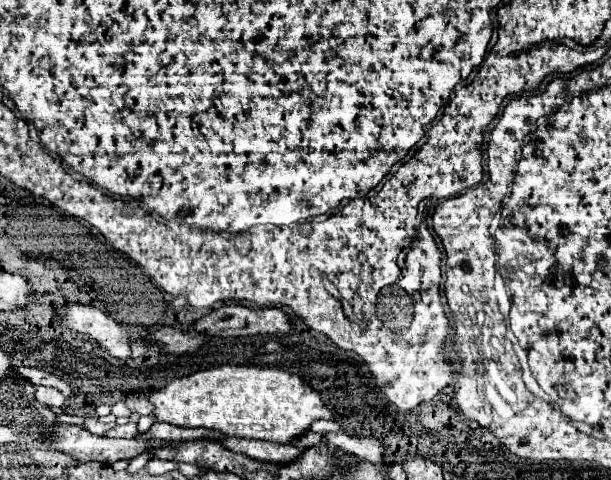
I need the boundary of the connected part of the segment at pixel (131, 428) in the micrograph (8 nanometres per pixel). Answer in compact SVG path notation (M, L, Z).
M128 422L124 426L110 428L104 436L108 436L108 438L136 438L138 436L138 430L136 430L136 424L134 422Z

